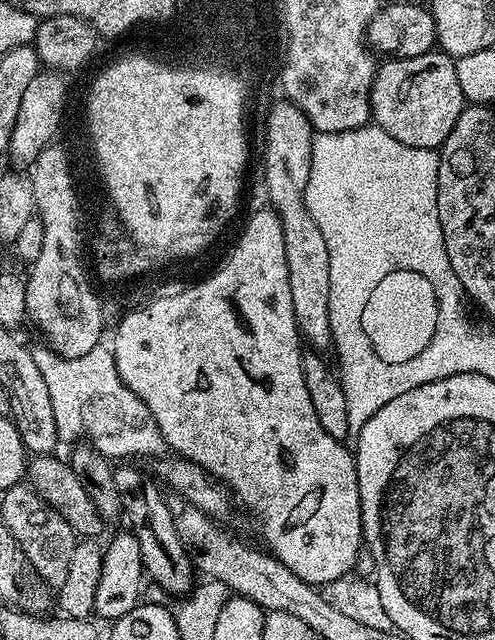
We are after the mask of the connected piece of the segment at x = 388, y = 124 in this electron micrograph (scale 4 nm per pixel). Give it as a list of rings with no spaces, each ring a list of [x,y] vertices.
[[[440,51],[382,60],[369,92],[372,120],[407,147],[440,150],[467,104],[456,71],[456,60]]]

